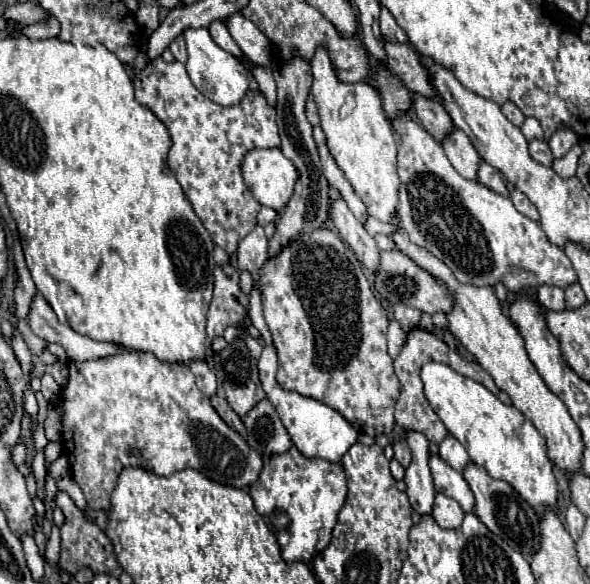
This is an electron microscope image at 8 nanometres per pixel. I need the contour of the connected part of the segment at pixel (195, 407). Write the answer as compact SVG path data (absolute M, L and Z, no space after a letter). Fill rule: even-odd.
M125 351L115 357L83 363L69 361L69 383L61 391L61 401L65 407L61 435L63 453L67 451L71 475L75 467L73 479L79 483L87 505L93 509L109 509L109 495L115 487L115 477L119 475L119 469L127 465L143 465L147 471L157 475L171 475L191 467L217 483L239 489L247 489L261 473L261 455L251 451L247 441L237 431L227 427L225 421L215 413L209 397L203 397L203 393L197 389L195 377L187 365L165 363L153 353L143 351Z

